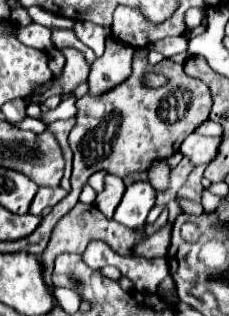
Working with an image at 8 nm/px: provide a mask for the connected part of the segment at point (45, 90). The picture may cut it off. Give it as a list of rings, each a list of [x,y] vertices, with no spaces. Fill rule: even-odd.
[[[63,47],[59,49],[65,57],[65,69],[61,73],[61,77],[49,81],[47,85],[42,85],[35,89],[35,95],[31,97],[33,101],[39,101],[43,103],[49,95],[67,95],[71,93],[77,85],[85,83],[87,81],[87,75],[89,75],[89,69],[91,65],[85,61],[83,53],[73,49],[73,47]]]

